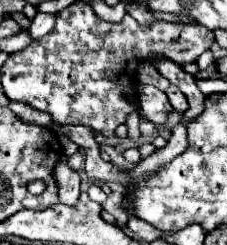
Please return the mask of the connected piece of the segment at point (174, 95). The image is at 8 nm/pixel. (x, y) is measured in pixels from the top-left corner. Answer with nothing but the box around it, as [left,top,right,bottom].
[165,85,189,113]

